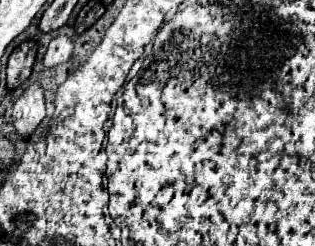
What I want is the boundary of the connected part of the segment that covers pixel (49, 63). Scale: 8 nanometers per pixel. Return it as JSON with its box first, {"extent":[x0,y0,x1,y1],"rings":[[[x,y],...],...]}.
{"extent":[44,36,72,68],"rings":[[[56,36],[50,44],[48,50],[44,54],[44,68],[54,68],[58,64],[68,62],[68,58],[72,56],[72,40],[68,36]]]}

